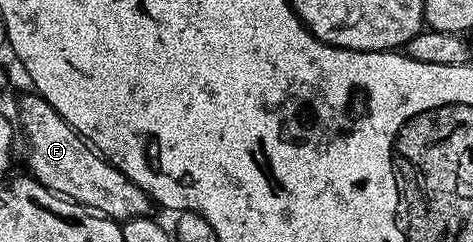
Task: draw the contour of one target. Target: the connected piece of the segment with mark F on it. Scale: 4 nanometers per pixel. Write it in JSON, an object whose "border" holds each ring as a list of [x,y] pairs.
{"border":[[[29,96],[23,99],[18,109],[18,117],[22,120],[20,133],[26,136],[26,145],[30,148],[26,153],[26,161],[30,164],[29,176],[58,196],[67,197],[119,223],[133,217],[145,217],[151,212],[152,202],[148,193],[136,187],[128,175],[121,173],[72,126],[64,123],[64,119],[60,119],[58,112],[44,98]]]}

